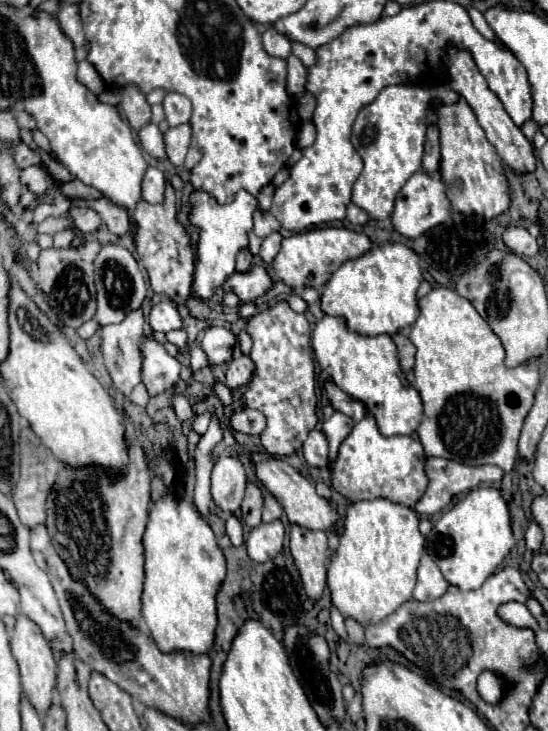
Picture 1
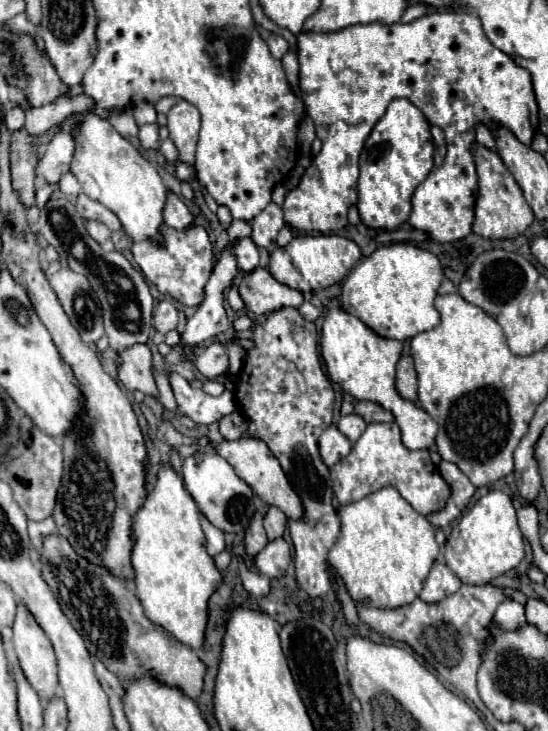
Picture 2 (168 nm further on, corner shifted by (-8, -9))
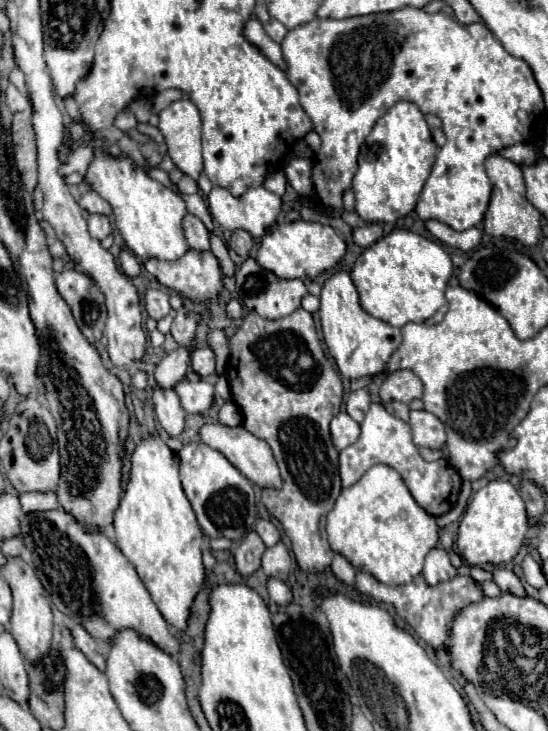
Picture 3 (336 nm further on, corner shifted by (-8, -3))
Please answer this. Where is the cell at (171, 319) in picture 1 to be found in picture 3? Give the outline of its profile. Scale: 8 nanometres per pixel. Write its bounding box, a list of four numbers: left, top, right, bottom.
[144,288,170,320]

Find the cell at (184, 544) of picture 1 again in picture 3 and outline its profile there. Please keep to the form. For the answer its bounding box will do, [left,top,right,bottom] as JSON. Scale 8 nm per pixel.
[114,434,204,630]

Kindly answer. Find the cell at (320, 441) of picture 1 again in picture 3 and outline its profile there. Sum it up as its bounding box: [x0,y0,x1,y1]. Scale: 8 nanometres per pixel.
[330,412,360,450]

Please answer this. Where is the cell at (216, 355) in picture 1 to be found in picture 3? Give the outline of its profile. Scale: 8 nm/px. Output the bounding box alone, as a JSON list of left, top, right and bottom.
[192,346,216,376]

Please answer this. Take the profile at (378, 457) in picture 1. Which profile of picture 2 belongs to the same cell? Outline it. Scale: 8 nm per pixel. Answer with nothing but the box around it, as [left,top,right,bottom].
[330,422,450,514]

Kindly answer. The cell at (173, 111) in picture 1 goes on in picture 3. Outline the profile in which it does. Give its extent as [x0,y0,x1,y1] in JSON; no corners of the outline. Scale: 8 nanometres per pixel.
[158,98,202,180]

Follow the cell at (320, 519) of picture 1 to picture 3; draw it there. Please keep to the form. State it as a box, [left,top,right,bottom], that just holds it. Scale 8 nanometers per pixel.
[200,422,282,488]

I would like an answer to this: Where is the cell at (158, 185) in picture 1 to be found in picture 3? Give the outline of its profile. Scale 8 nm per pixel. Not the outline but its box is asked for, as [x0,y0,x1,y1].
[182,214,210,252]

